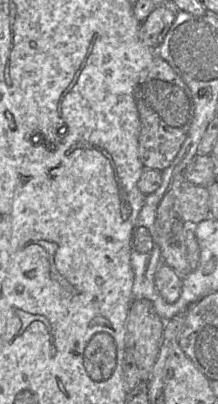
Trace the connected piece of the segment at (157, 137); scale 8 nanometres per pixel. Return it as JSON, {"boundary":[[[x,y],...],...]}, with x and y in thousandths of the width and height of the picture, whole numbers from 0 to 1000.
{"boundary":[[[711,139],[615,230],[642,317],[633,381],[665,416],[743,423],[807,389],[890,290],[890,250],[872,220],[798,171],[739,141]]]}

